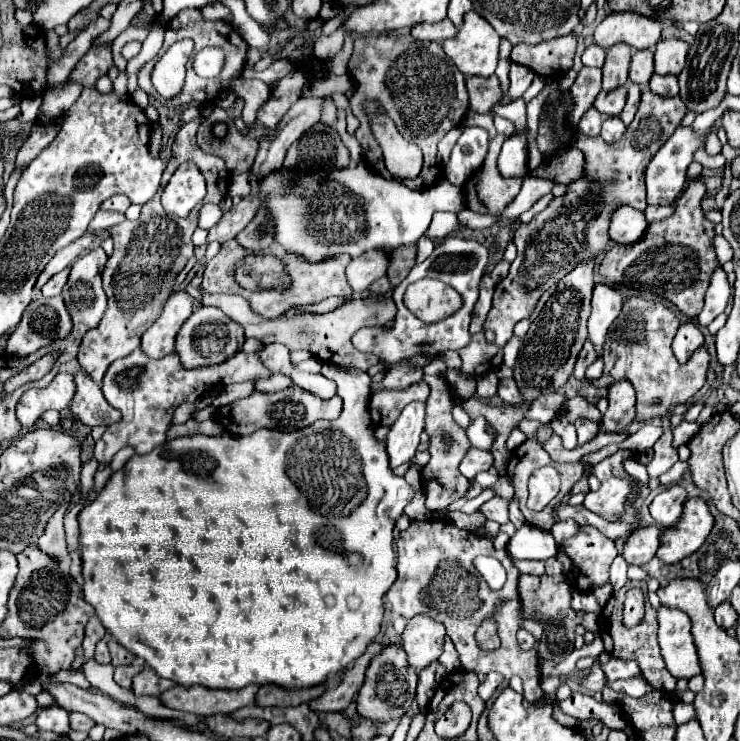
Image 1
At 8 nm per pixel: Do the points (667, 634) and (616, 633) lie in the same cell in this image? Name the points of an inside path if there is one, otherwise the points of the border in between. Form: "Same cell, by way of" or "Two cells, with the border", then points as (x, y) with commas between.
Two cells, with the border (657, 609), (657, 619), (659, 622), (657, 639), (666, 668), (677, 679)

